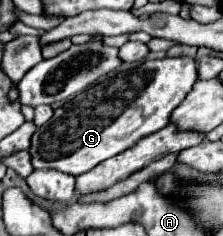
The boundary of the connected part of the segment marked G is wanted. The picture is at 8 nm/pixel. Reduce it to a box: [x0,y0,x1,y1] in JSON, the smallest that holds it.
[30,57,196,175]

